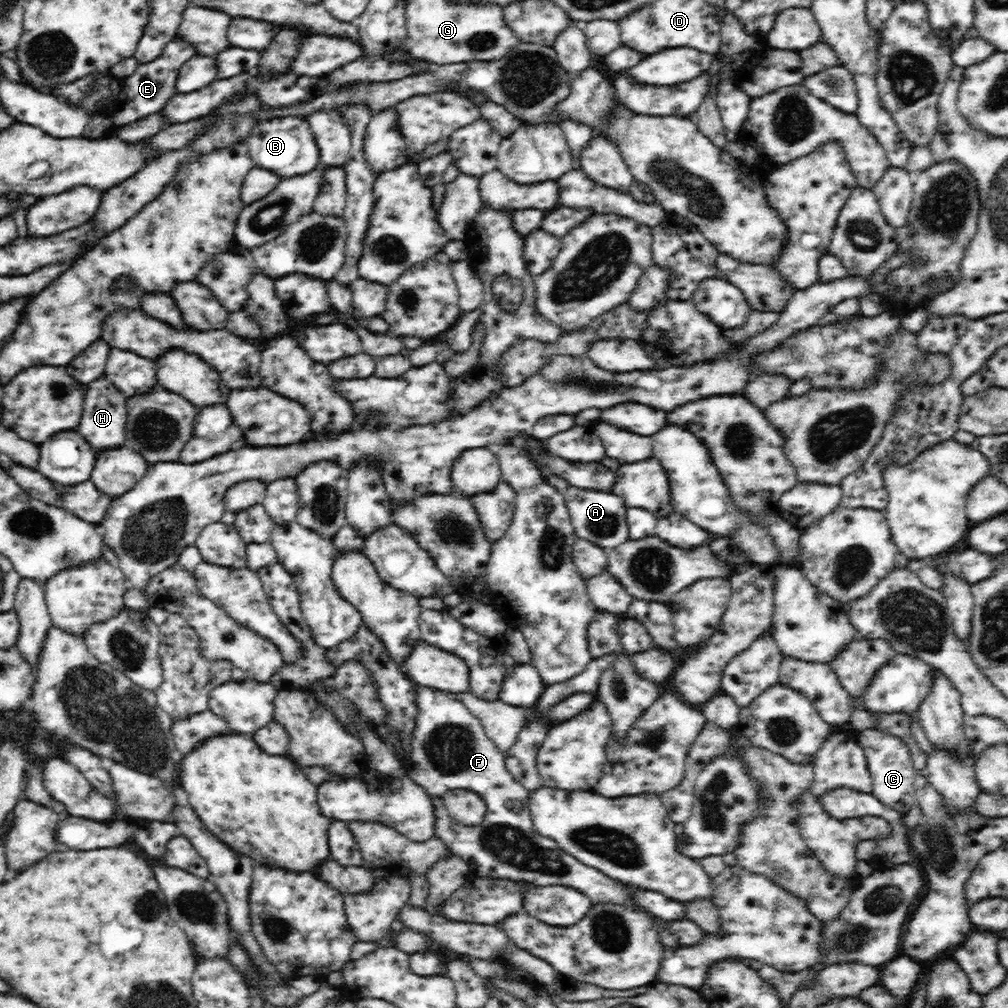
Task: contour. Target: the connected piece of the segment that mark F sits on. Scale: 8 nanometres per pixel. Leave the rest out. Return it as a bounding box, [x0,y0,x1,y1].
[406,684,641,908]

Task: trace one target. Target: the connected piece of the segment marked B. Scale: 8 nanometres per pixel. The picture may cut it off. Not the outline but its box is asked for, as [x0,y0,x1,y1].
[246,117,321,179]

